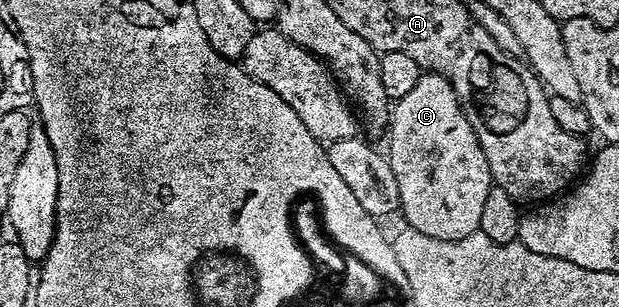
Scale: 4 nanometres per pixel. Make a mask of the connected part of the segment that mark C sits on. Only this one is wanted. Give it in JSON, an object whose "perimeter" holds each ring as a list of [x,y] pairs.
{"perimeter":[[[430,73],[420,74],[417,86],[409,92],[409,97],[398,100],[394,104],[389,124],[389,139],[390,135],[391,151],[389,150],[389,158],[393,173],[397,177],[399,206],[401,208],[401,215],[407,218],[406,226],[417,233],[425,233],[425,237],[440,239],[441,241],[459,241],[460,239],[476,234],[479,230],[479,222],[481,221],[481,209],[485,206],[485,197],[489,197],[493,180],[491,178],[491,170],[489,169],[489,161],[485,161],[485,153],[481,149],[481,145],[477,141],[477,137],[473,133],[469,121],[463,116],[463,110],[453,93],[450,83],[440,77],[440,75],[432,75]]]}

